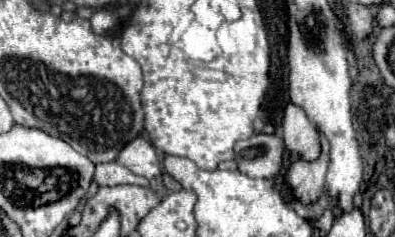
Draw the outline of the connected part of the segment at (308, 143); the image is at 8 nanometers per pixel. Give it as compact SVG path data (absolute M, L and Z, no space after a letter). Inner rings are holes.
M291 101L285 107L281 129L283 129L285 145L291 153L297 153L307 161L313 161L319 157L321 147L319 147L317 127L309 121L305 111L301 111L301 107L293 105Z

